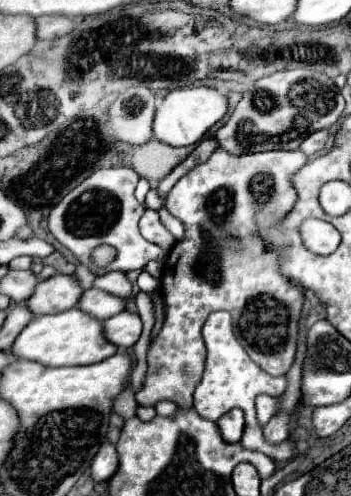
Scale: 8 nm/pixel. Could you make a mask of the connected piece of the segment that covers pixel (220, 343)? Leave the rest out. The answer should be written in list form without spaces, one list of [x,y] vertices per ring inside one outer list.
[[[217,311],[217,313],[211,313],[207,317],[207,323],[203,325],[203,341],[205,341],[207,349],[205,375],[203,375],[203,381],[195,389],[193,407],[209,421],[217,421],[225,413],[229,413],[233,407],[243,409],[245,429],[240,441],[243,447],[263,451],[265,455],[269,455],[277,461],[287,461],[291,457],[291,441],[283,441],[279,445],[265,443],[263,428],[259,427],[259,423],[257,423],[255,409],[255,397],[257,395],[267,393],[267,395],[278,397],[284,393],[286,388],[285,377],[272,377],[259,369],[259,366],[250,359],[247,351],[241,345],[240,339],[235,337],[231,315],[227,315],[225,311]]]

